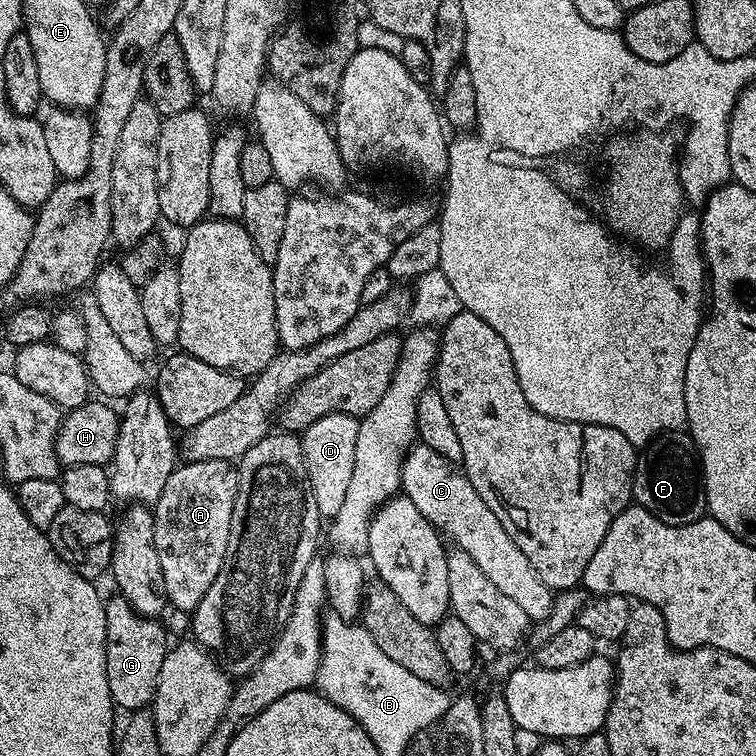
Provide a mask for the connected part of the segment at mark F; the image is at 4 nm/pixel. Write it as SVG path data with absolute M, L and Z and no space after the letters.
M687 431L663 433L637 455L636 469L632 475L632 499L643 511L670 526L682 526L705 519L708 503L704 493L704 470L700 466L700 454L696 451L696 444Z

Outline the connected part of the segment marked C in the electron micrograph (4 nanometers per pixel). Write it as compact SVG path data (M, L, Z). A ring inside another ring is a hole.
M417 442L409 448L408 454L404 458L400 487L403 495L408 496L410 502L414 502L414 506L418 506L418 510L422 510L424 517L437 530L443 533L449 541L452 539L451 543L455 547L470 554L470 558L474 558L475 564L482 569L482 574L486 574L486 578L490 578L490 582L494 582L494 586L498 586L498 590L502 590L502 594L507 594L527 614L529 621L539 622L547 618L554 599L553 589L548 588L546 582L542 582L542 578L538 578L538 570L534 570L534 566L530 566L530 562L526 559L526 554L522 554L522 550L518 550L518 542L514 542L514 538L510 538L510 534L506 534L506 526L502 526L502 522L498 522L494 510L490 510L490 506L486 506L486 502L482 502L478 490L474 490L474 486L470 486L467 476L457 465L442 458L442 454L438 454L438 450L430 450L430 446Z

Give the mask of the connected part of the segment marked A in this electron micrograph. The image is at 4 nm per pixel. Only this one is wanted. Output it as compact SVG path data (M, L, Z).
M203 460L202 462L181 463L166 478L162 494L151 509L154 518L154 546L162 561L164 595L167 603L178 611L191 614L202 602L202 594L210 590L210 582L218 578L222 562L226 558L226 546L230 542L230 518L234 514L234 502L238 498L239 467L231 460Z

